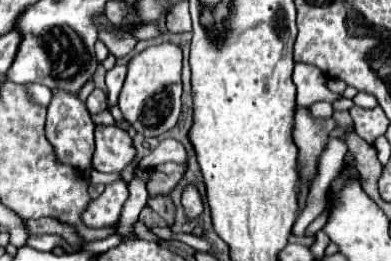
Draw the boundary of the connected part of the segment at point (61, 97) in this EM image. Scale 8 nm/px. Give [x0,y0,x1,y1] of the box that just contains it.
[46,90,94,168]

